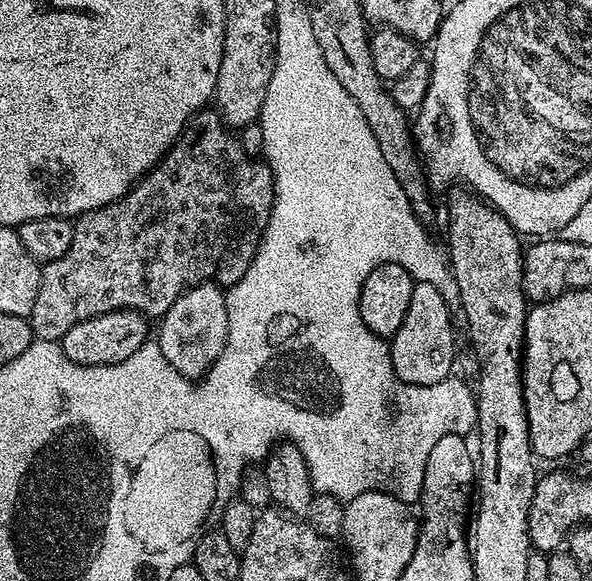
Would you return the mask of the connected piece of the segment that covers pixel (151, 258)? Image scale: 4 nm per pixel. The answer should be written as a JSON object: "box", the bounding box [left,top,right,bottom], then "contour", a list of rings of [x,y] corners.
{"box":[28,111,274,343],"contour":[[[199,111],[195,113],[190,118],[189,125],[182,130],[178,140],[174,142],[174,146],[129,193],[125,193],[119,201],[113,201],[111,205],[100,207],[95,213],[82,214],[73,222],[74,234],[68,251],[64,255],[60,255],[60,259],[45,262],[41,266],[36,303],[32,303],[32,311],[28,318],[30,330],[39,341],[58,343],[61,342],[67,331],[76,327],[76,323],[98,317],[102,313],[115,313],[117,309],[134,308],[147,318],[160,319],[168,311],[168,307],[172,307],[172,303],[176,303],[176,299],[188,286],[200,285],[211,279],[216,279],[217,284],[223,287],[236,284],[244,275],[244,271],[248,271],[254,252],[258,249],[258,242],[262,240],[262,233],[266,230],[273,206],[274,176],[265,160],[255,159],[246,154],[239,145],[239,138],[227,128],[217,112]]]}

